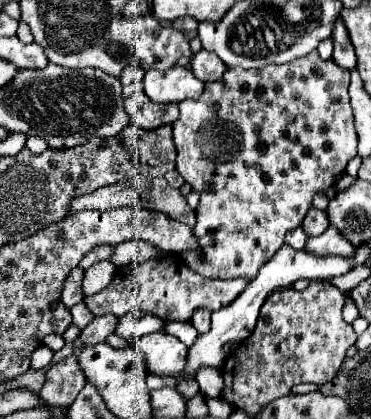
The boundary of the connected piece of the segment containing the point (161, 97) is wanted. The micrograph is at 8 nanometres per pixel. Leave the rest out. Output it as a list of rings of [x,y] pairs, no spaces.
[[[169,68],[165,72],[145,74],[145,94],[155,104],[179,104],[181,100],[197,100],[203,94],[203,82],[187,68]]]

